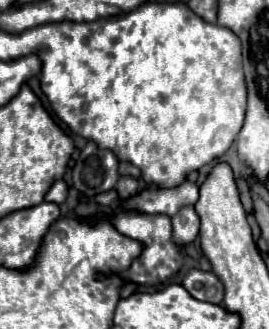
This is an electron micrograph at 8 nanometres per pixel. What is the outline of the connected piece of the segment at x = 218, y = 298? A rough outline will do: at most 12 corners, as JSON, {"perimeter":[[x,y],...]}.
{"perimeter":[[192,270],[182,286],[200,302],[220,304],[224,286],[212,272]]}

